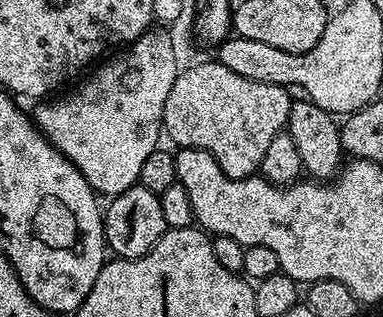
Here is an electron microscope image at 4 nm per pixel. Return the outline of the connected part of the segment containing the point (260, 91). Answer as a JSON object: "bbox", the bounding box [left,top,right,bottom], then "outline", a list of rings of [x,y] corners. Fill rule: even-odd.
{"bbox":[163,60,293,178],"outline":[[[215,60],[200,62],[189,70],[181,69],[174,80],[174,88],[170,88],[170,96],[166,96],[164,109],[163,133],[176,141],[177,147],[189,146],[210,152],[214,160],[231,178],[250,178],[259,171],[262,156],[266,156],[266,148],[270,140],[278,136],[288,125],[293,95],[282,86],[262,84],[254,80],[246,80],[246,76],[238,76],[238,72],[230,72],[222,63]]]}

